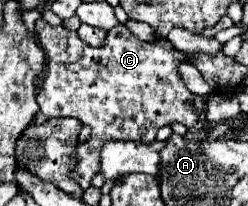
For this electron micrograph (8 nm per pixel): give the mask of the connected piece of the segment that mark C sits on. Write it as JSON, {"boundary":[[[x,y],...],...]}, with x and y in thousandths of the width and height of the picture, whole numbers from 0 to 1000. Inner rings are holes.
{"boundary":[[[177,92],[145,102],[145,180],[153,209],[185,267],[185,325],[153,413],[153,510],[161,539],[137,568],[137,597],[177,597],[210,568],[315,568],[331,607],[355,607],[371,626],[371,665],[347,694],[323,694],[323,723],[306,743],[315,811],[290,830],[290,859],[331,917],[355,917],[371,898],[371,859],[403,840],[403,723],[435,684],[573,684],[613,694],[629,675],[629,646],[653,607],[677,597],[734,597],[750,617],[774,617],[798,587],[798,558],[774,519],[774,451],[742,422],[718,306],[750,286],[742,257],[702,248],[694,209],[669,189],[597,209],[548,189],[500,121],[468,121],[435,150],[411,228],[363,228],[339,209],[306,150],[282,150],[250,121],[210,131]]]}

